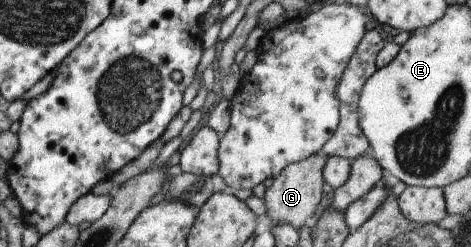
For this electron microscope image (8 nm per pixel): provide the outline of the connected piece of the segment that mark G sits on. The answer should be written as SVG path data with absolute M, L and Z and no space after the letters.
M317 154L310 155L304 160L288 163L278 176L273 180L272 184L265 188L263 197L265 214L261 217L260 228L270 228L276 225L287 224L294 230L309 225L312 222L312 217L320 198L322 198L322 182L321 175L322 167L324 166L325 158Z

